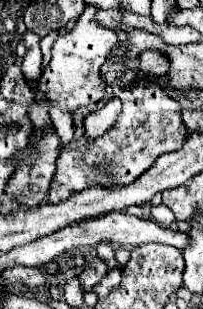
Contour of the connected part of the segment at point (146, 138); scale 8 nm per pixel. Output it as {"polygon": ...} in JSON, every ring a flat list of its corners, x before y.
{"polygon":[[108,57,102,66,102,73,106,101,119,97,123,109,115,125,93,141,87,141,81,135,81,119,75,119,75,137,57,157,57,171,53,185,49,187,51,203,61,203,69,199,71,193,93,185,129,185,145,173,145,169,149,169,159,155,177,151,187,137,185,123,181,121,181,103,171,99,159,85,149,79,143,81,143,75,129,69,121,57]]}

